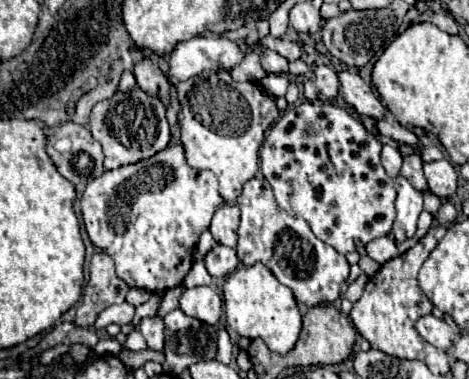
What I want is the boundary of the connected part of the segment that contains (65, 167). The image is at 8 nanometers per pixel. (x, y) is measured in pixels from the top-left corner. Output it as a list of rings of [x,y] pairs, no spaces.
[[[63,122],[61,126],[57,126],[49,136],[47,136],[47,146],[45,146],[49,158],[53,160],[57,172],[71,180],[71,184],[75,188],[83,188],[87,186],[87,182],[91,182],[93,178],[103,174],[103,152],[101,152],[101,144],[91,136],[91,130],[87,126],[75,124],[75,122]]]

